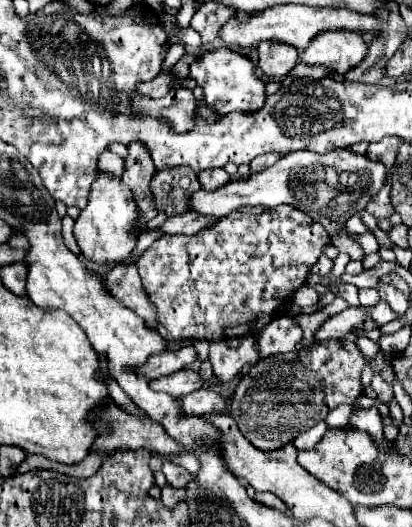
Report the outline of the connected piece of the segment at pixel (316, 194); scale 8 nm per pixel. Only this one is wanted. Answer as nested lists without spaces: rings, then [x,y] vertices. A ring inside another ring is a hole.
[[[338,149],[338,153],[326,153],[326,155],[296,151],[296,153],[284,155],[272,167],[260,173],[254,173],[248,179],[228,181],[218,191],[206,193],[204,189],[200,189],[198,193],[192,195],[190,205],[194,211],[200,211],[204,215],[226,217],[228,213],[236,211],[242,205],[278,207],[284,203],[300,209],[316,223],[324,225],[324,229],[330,235],[336,235],[344,227],[344,221],[348,221],[348,217],[364,209],[364,205],[372,199],[374,193],[378,193],[384,181],[386,181],[384,165],[376,165],[374,161],[368,161],[366,155],[356,155],[344,149]]]

